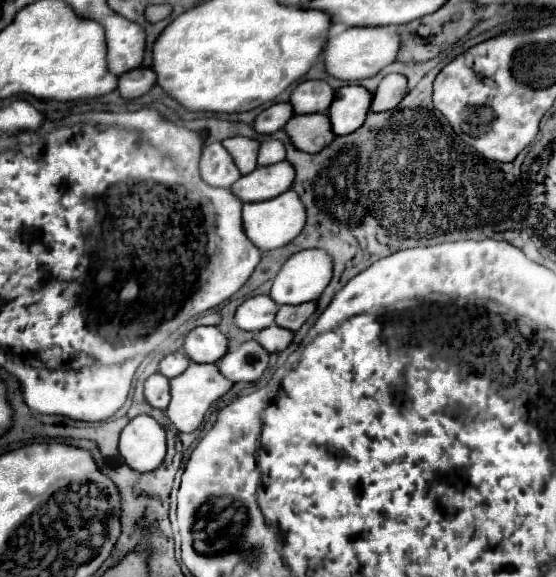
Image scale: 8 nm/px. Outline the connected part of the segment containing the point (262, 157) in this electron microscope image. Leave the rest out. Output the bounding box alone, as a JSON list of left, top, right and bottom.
[258,140,286,166]

